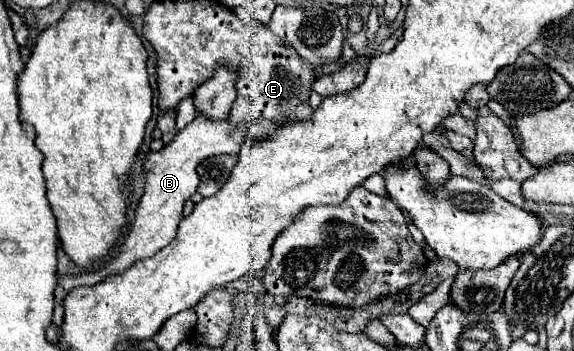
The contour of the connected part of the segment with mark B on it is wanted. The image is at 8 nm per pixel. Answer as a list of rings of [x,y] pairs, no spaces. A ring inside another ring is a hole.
[[[196,113],[194,121],[190,121],[184,129],[180,129],[168,145],[164,145],[156,153],[148,153],[148,161],[144,165],[144,169],[146,169],[144,195],[142,195],[142,199],[136,207],[134,225],[130,229],[130,235],[126,237],[124,245],[120,247],[120,253],[94,273],[86,273],[86,275],[80,275],[80,277],[58,279],[56,301],[62,303],[72,287],[100,283],[106,277],[106,271],[108,271],[108,275],[120,273],[120,269],[128,269],[132,263],[136,263],[140,259],[146,259],[146,257],[152,257],[156,251],[166,247],[176,237],[178,223],[182,221],[184,201],[190,199],[200,185],[200,177],[196,173],[196,167],[204,159],[210,159],[210,157],[216,157],[216,155],[238,155],[240,145],[244,141],[248,141],[250,131],[252,131],[250,123],[234,127],[228,117],[226,119],[208,119],[204,113]]]

